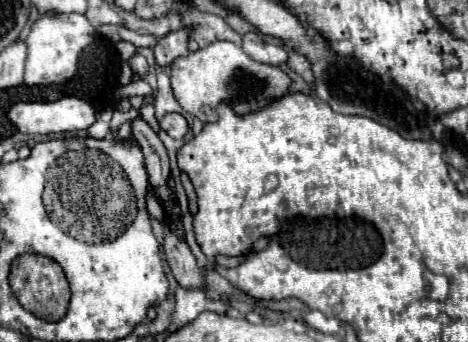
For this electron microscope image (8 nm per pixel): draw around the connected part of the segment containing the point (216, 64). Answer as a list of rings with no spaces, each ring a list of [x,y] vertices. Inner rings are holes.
[[[214,41],[196,53],[178,57],[170,65],[170,83],[176,101],[184,111],[198,117],[202,123],[216,121],[216,107],[220,101],[228,101],[236,113],[250,113],[262,109],[270,99],[282,97],[290,85],[290,77],[274,65],[258,63],[250,59],[238,45],[228,41]]]

